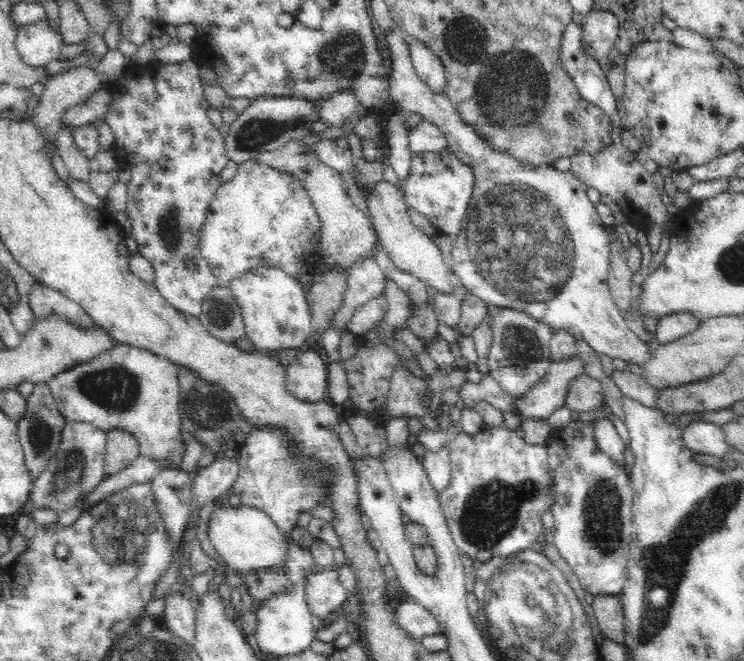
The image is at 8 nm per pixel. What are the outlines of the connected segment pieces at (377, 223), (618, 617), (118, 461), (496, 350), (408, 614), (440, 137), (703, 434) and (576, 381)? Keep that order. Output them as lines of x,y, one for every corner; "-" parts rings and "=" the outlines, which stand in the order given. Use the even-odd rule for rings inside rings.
384,179
373,183
358,184
360,181
356,183
356,186
360,188
364,206
368,210
369,221
374,226
373,229
382,244
384,253
394,268
422,280
430,290
450,292
452,286
448,283
448,274
451,273
451,268
442,261
442,255
438,253
438,248
432,242
431,237
424,236
410,222
405,209
403,190
=
594,593
590,604
603,636
623,642
623,616
617,595
=
120,429
105,432
103,471
106,478
120,474
138,457
138,443
129,432
=
491,306
486,310
486,327
490,333
487,363
489,373
496,378
500,387
511,397
520,396
546,372
551,363
549,359
550,342
555,331
544,322
535,320
525,310
508,306
=
398,600
396,615
398,615
400,625
416,640
424,635
434,635
441,632
441,626
433,614
414,600
=
426,120
407,134
407,143
413,156
426,152
440,154
449,151
449,142
444,133
435,124
=
695,421
680,431
682,444
692,453
704,454
708,459
724,456
725,440
720,426
712,422
=
585,373
570,377
568,382
570,384
562,402
564,407
578,413
599,408
602,391
598,382
586,376

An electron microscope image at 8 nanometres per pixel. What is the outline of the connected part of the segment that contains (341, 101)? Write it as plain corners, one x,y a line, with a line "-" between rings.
346,90
346,92
321,101
320,107
317,109
317,118
328,128
336,128
336,126
342,128
350,120
350,116
352,116
358,103
355,96

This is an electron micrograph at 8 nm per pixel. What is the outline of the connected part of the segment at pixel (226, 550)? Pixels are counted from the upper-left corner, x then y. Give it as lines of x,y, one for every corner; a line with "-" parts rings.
216,503
204,522
204,534
212,550
234,570
256,567
276,567
283,557
284,539
279,528
264,513
246,505

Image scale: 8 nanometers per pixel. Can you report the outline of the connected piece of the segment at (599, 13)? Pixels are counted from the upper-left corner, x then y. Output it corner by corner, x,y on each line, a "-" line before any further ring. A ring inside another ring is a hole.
595,8
584,18
582,27
588,54
600,59
606,53
615,53
613,44
619,35
620,21
614,11

